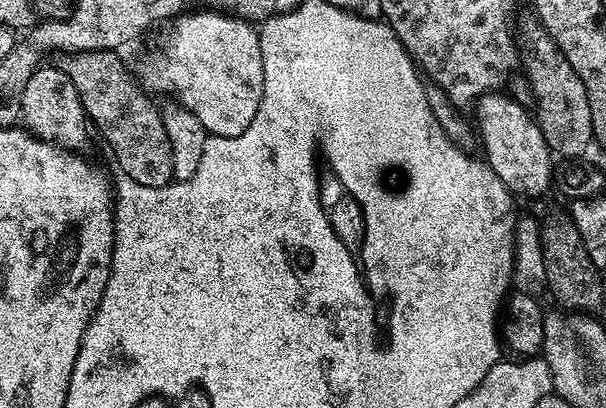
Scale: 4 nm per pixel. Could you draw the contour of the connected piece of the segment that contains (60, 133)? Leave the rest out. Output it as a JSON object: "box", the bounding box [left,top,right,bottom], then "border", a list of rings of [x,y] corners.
{"box":[21,67,88,149],"border":[[[38,67],[32,78],[28,78],[28,86],[24,86],[21,123],[33,136],[49,140],[60,148],[81,149],[81,144],[86,140],[86,128],[88,129],[84,106],[80,102],[74,83],[65,76],[61,67],[46,67]]]}

